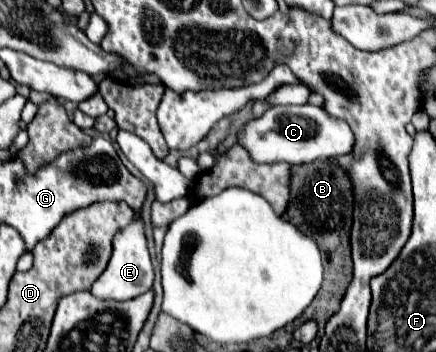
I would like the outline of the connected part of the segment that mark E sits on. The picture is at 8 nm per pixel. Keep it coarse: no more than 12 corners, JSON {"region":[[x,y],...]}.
{"region":[[143,222],[115,234],[91,294],[125,302],[151,290]]}

